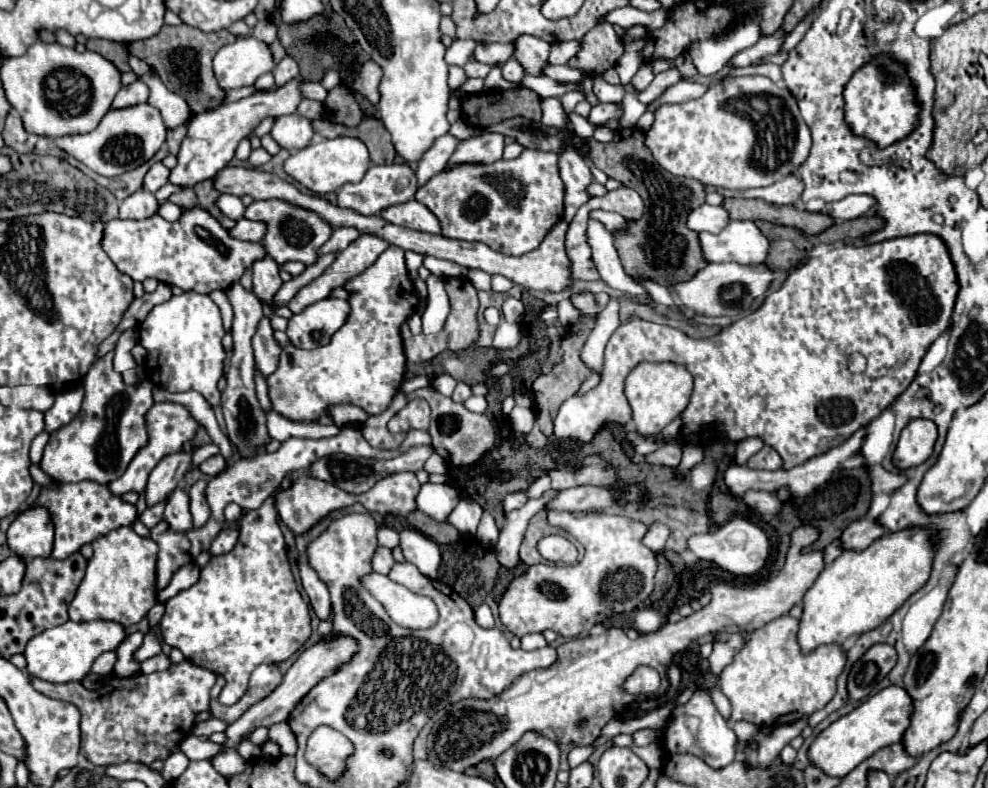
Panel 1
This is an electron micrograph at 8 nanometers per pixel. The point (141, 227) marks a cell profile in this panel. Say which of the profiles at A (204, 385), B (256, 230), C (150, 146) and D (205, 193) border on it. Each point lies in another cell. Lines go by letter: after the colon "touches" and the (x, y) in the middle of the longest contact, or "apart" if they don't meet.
A: touches (196, 292)
B: touches (241, 240)
C: apart
D: touches (209, 214)

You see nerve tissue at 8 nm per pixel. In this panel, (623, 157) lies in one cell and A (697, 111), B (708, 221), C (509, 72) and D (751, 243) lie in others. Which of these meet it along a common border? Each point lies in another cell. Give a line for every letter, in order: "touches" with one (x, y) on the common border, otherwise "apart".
A: touches (665, 168)
B: touches (686, 219)
C: apart
D: touches (701, 249)

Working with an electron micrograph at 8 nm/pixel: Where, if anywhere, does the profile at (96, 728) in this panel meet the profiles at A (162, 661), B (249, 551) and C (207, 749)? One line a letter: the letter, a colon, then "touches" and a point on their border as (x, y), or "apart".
A: touches (155, 671)
B: touches (201, 666)
C: touches (183, 739)

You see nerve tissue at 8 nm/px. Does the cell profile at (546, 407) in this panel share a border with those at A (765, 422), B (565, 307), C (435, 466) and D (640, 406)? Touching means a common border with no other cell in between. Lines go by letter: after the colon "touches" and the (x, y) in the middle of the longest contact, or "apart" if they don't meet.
A: touches (557, 413)
B: touches (574, 324)
C: apart
D: apart

